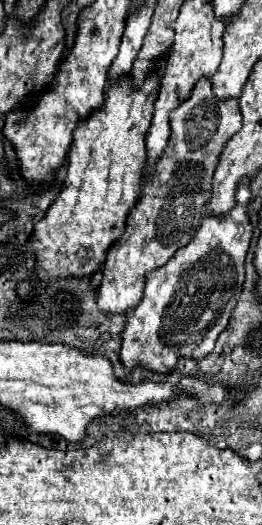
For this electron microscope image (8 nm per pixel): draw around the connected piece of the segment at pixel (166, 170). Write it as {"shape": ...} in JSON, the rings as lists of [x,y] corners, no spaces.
{"shape":[[[208,78],[196,82],[196,88],[192,88],[192,96],[188,96],[184,104],[172,110],[168,146],[162,152],[160,160],[156,160],[154,172],[144,176],[142,196],[126,218],[126,230],[120,236],[120,240],[116,240],[110,246],[106,254],[104,272],[102,272],[104,276],[98,288],[98,306],[104,312],[128,312],[130,308],[134,308],[142,298],[146,272],[164,266],[164,262],[168,262],[172,254],[176,254],[178,248],[186,246],[192,240],[192,236],[198,232],[204,204],[208,202],[208,196],[212,196],[212,172],[216,172],[216,156],[220,156],[220,148],[224,148],[224,142],[228,142],[238,128],[240,128],[238,100],[216,100],[216,96],[212,96],[212,84]]]}

